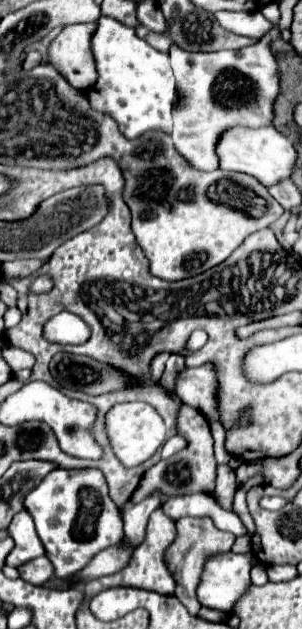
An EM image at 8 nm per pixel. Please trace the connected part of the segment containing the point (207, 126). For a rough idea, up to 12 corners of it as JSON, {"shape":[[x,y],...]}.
{"shape":[[271,40],[237,52],[171,48],[173,144],[217,170],[233,126],[271,126]]}

